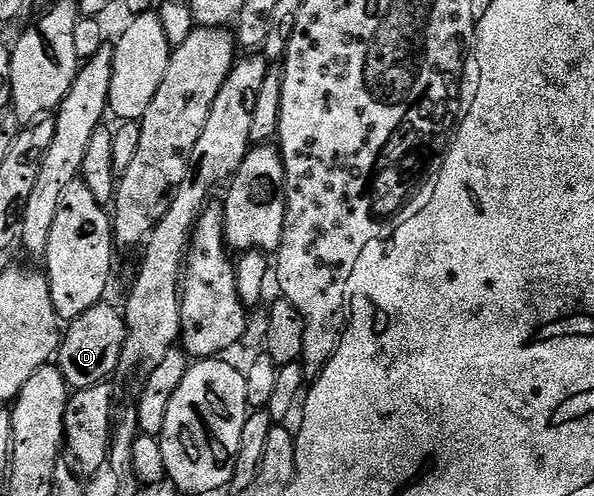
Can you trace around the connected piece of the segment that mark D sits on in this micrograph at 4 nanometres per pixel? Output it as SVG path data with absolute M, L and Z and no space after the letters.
M110 301L93 305L81 317L70 320L68 329L62 336L57 352L57 365L65 377L68 388L80 391L98 383L106 383L119 370L121 353L127 340L127 320Z

